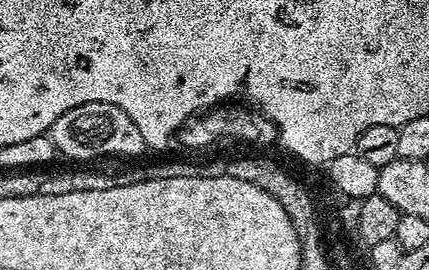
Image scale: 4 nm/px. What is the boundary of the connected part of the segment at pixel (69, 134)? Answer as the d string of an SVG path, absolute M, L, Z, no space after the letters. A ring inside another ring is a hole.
M83 103L79 107L71 107L71 111L63 111L59 119L50 127L49 138L55 143L58 154L62 158L70 157L73 161L93 161L96 157L137 157L146 152L143 135L139 135L139 127L131 123L131 118L123 107L115 107L115 103Z

